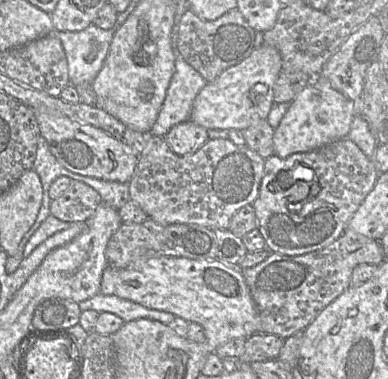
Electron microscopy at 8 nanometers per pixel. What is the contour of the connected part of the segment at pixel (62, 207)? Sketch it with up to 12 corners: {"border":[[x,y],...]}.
{"border":[[73,179],[51,200],[50,215],[85,222],[101,203],[95,189]]}

